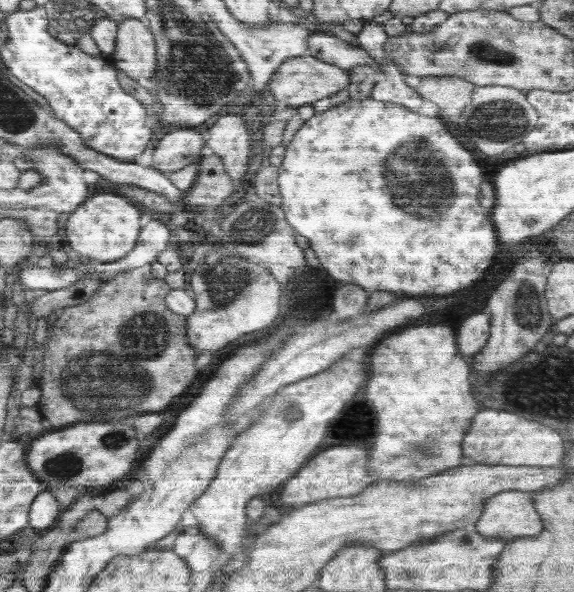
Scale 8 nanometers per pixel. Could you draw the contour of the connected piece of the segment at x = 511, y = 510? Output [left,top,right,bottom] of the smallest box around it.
[473,491,543,541]

